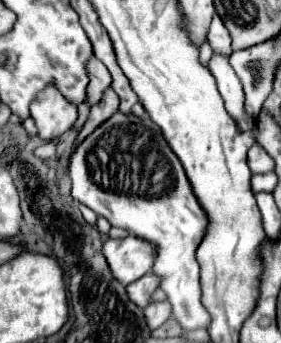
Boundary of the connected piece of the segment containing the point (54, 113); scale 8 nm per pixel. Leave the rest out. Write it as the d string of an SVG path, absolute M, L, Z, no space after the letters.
M46 87L36 95L34 103L30 103L30 117L36 123L38 137L42 141L54 141L74 125L78 109L76 105L68 103L56 91L56 87Z

